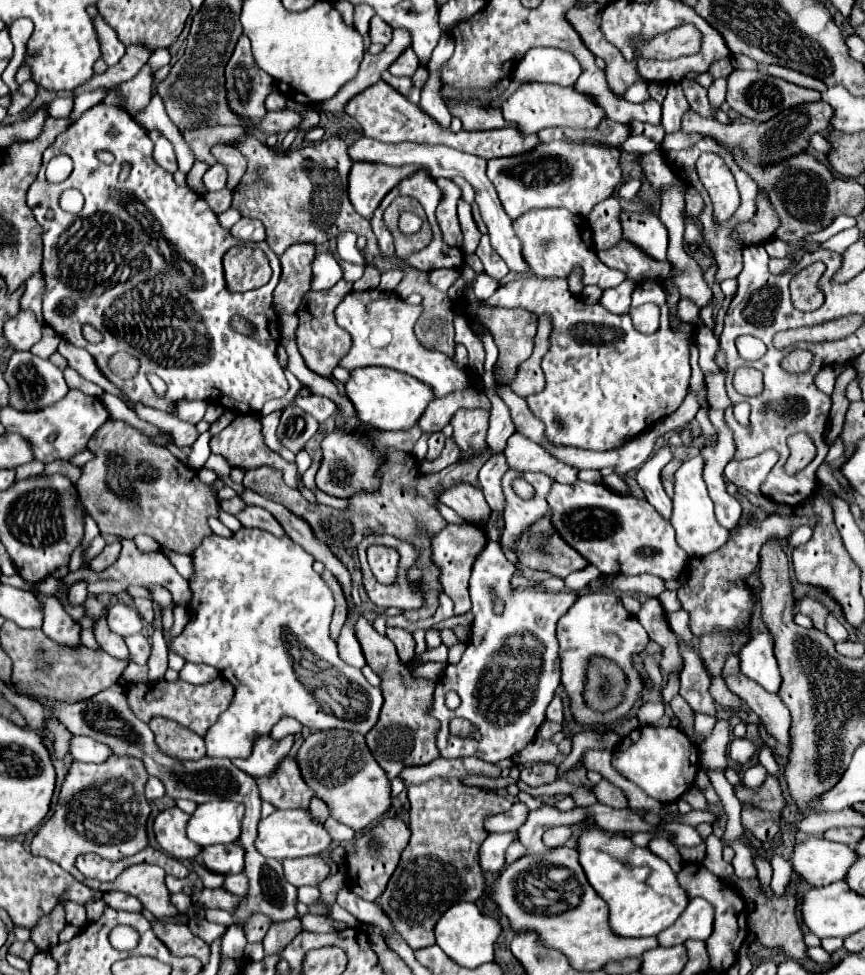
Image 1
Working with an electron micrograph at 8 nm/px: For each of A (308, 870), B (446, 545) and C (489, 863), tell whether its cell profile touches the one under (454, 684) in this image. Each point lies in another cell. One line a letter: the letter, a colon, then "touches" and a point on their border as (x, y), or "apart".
A: apart
B: touches (470, 575)
C: apart

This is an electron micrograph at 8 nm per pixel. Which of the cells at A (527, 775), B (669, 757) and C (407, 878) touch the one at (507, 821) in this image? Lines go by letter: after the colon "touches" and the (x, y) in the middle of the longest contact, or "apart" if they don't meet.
A: apart
B: apart
C: touches (495, 814)

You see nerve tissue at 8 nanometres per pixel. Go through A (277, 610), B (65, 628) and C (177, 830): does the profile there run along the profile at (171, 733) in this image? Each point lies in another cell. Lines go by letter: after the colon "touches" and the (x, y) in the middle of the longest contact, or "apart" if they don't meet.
A: touches (205, 746)
B: apart
C: apart

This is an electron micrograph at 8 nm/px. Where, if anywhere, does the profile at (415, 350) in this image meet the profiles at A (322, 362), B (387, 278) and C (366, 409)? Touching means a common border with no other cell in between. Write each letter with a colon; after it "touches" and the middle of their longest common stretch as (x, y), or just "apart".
A: touches (343, 328)
B: touches (385, 289)
C: touches (402, 372)

